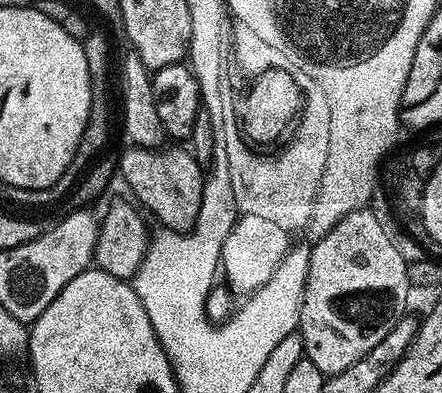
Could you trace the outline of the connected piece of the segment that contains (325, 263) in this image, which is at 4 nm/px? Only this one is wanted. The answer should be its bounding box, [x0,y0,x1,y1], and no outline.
[297,207,412,375]

